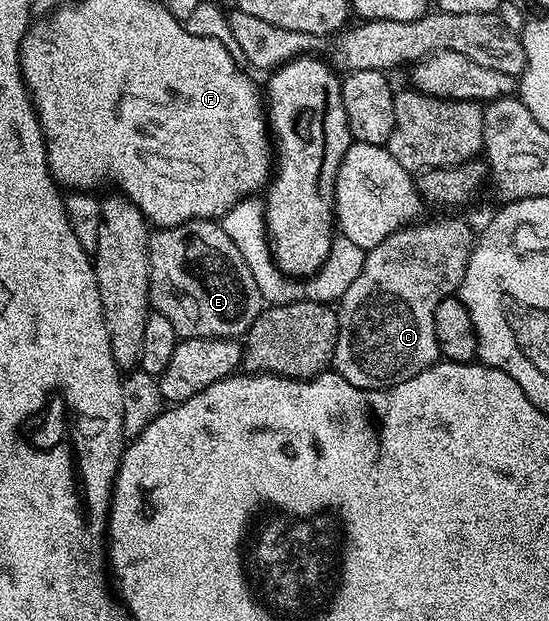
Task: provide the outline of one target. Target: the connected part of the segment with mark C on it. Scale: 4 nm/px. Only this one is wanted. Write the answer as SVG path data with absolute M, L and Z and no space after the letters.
M434 220L431 224L422 223L423 222L415 222L408 224L405 228L401 228L396 234L384 238L384 242L380 242L380 246L369 249L369 251L366 252L366 261L360 270L360 274L356 278L356 282L352 282L352 286L348 286L348 290L342 295L342 299L337 301L338 333L336 334L336 346L334 347L332 368L333 371L341 374L348 382L352 382L352 386L356 386L357 388L391 388L400 382L408 382L408 378L420 374L420 370L431 368L433 364L438 363L440 359L434 322L436 318L436 306L440 306L440 302L446 296L455 295L458 287L462 285L464 270L468 266L468 258L470 257L471 250L474 249L476 236L473 231L470 233L469 226L462 220Z

